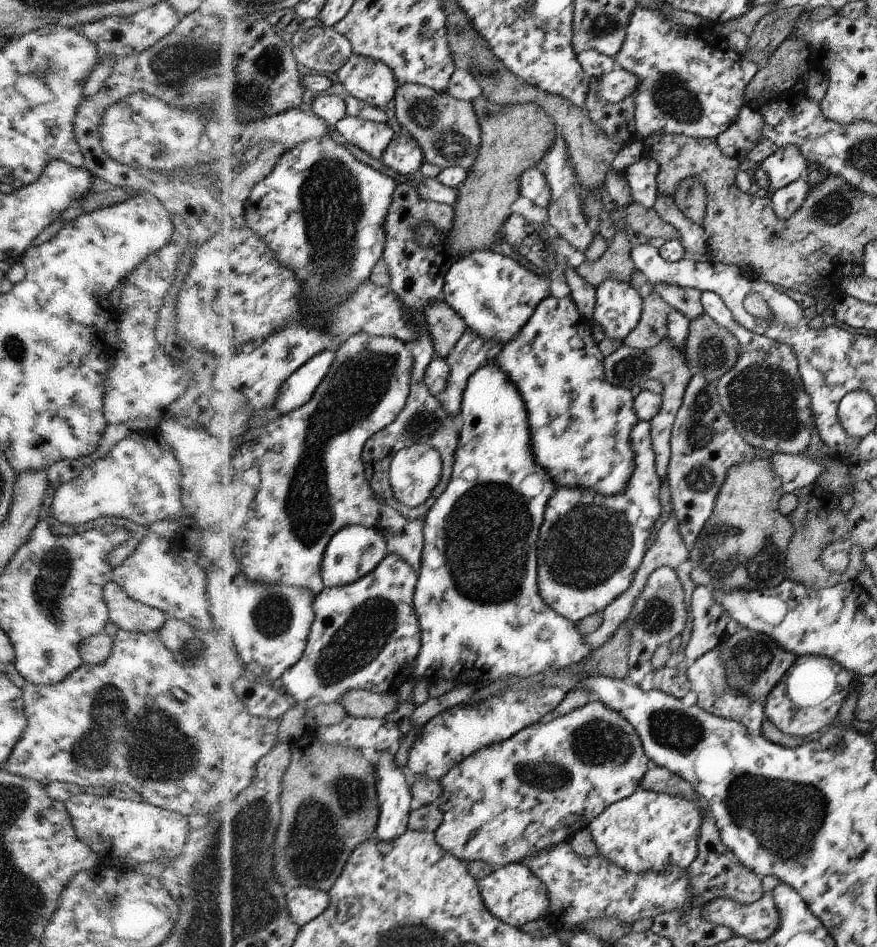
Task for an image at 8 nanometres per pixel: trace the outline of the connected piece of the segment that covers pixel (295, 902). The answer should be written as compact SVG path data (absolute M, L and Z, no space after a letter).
M296 887L287 893L292 918L302 927L330 908L332 896L314 887Z

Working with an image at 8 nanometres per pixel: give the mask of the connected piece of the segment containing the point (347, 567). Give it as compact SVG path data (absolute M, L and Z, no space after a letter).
M350 525L343 528L329 544L326 551L323 574L326 587L343 587L366 578L372 574L380 563L389 555L389 540L378 528L364 525Z

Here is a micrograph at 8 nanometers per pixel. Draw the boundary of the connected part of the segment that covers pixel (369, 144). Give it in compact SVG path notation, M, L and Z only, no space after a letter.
M348 114L336 125L336 128L347 142L380 160L384 158L387 148L398 136L390 124L351 117Z

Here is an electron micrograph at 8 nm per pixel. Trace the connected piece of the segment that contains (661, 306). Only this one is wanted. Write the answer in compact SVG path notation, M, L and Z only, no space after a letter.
M634 270L630 284L643 300L640 322L623 340L622 344L635 350L654 348L667 336L667 318L674 310L647 280L644 274Z

